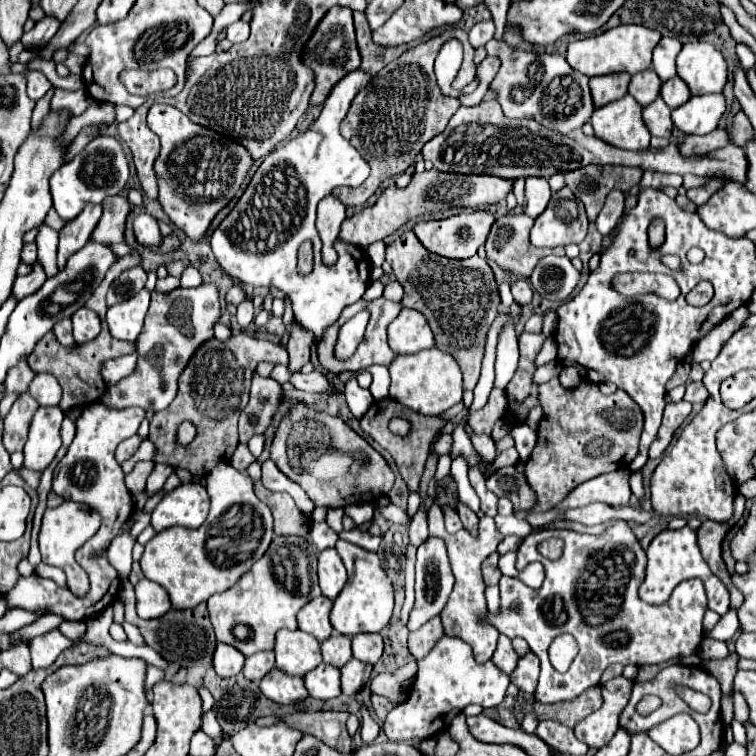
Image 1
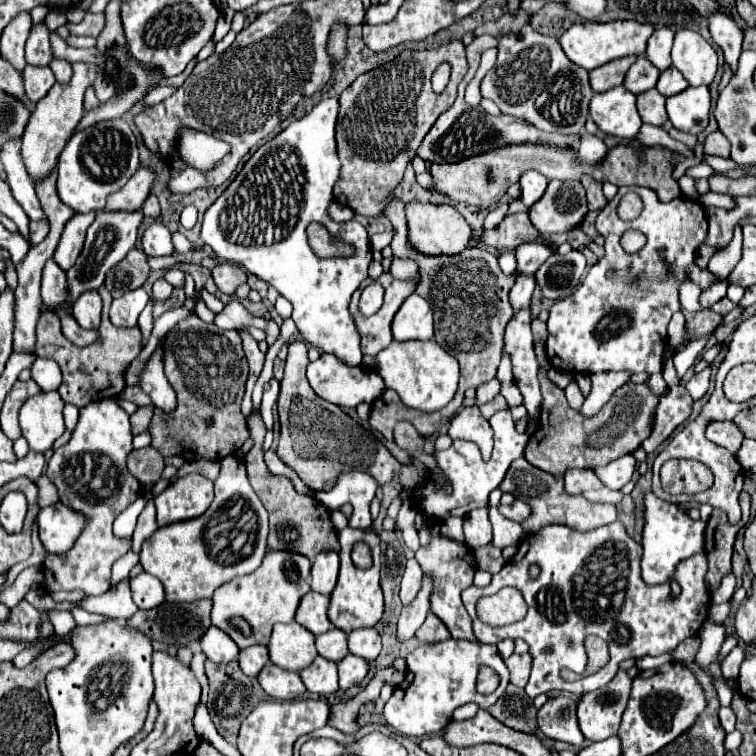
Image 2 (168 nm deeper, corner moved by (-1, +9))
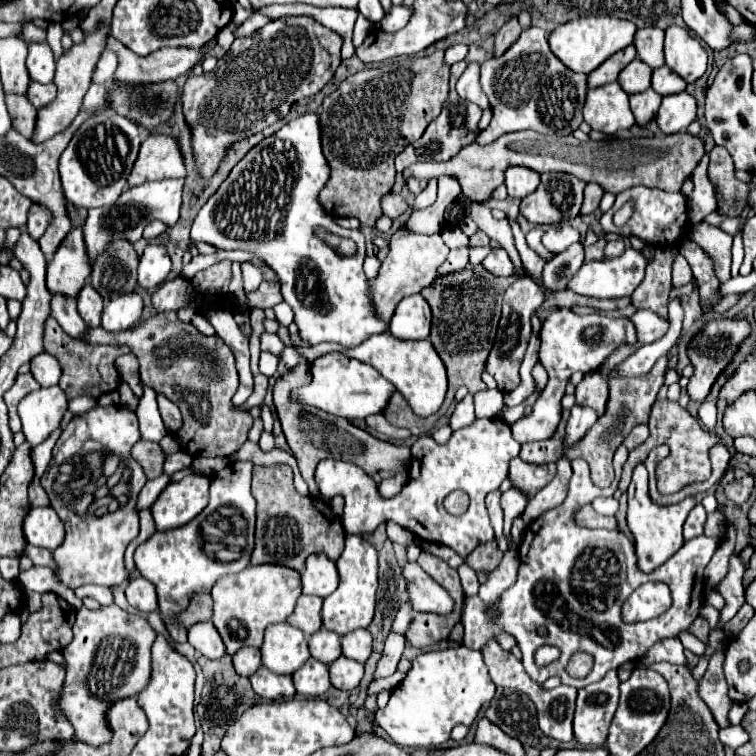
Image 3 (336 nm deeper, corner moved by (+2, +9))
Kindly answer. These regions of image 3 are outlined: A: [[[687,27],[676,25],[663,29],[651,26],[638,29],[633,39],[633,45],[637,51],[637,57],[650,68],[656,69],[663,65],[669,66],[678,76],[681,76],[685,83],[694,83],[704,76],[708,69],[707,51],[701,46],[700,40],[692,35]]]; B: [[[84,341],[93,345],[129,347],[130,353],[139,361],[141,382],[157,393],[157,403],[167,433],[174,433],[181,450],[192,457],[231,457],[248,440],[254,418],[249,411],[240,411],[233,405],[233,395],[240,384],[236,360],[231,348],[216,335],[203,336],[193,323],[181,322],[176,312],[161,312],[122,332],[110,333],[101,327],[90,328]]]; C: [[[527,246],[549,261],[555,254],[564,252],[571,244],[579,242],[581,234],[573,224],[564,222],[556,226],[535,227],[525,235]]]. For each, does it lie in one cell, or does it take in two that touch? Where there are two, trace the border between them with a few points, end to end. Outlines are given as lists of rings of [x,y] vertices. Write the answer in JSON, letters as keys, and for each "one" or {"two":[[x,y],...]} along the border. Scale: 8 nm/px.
{"A":{"two":[[664,31],[663,60],[665,64]]},"B":{"two":[[157,394],[161,393],[164,395],[180,411],[182,425],[174,433]]},"C":{"two":[[545,229],[540,241],[554,254]]}}

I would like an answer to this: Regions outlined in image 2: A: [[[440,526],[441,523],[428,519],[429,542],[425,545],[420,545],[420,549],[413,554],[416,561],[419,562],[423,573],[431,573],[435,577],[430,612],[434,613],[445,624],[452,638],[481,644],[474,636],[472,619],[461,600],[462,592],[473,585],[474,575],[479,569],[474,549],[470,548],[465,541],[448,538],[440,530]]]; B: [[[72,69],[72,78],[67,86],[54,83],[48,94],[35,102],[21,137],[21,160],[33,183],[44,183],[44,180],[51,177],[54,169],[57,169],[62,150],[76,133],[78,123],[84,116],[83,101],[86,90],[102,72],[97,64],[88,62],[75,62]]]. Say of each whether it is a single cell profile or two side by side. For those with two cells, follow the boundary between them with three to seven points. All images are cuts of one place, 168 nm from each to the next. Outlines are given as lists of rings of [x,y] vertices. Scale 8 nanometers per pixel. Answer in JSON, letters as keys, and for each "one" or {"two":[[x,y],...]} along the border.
{"A":"one","B":"one"}

